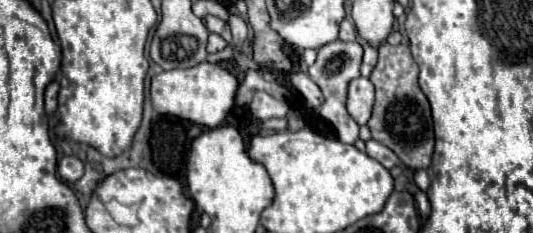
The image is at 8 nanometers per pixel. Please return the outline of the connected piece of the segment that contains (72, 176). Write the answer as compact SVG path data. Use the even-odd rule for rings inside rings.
M64 155L58 163L58 175L66 183L76 183L84 175L84 163L76 155Z

